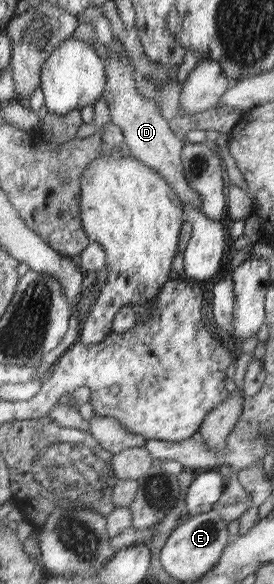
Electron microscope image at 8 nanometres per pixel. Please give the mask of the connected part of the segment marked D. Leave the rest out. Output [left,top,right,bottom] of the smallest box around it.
[102,49,203,210]

